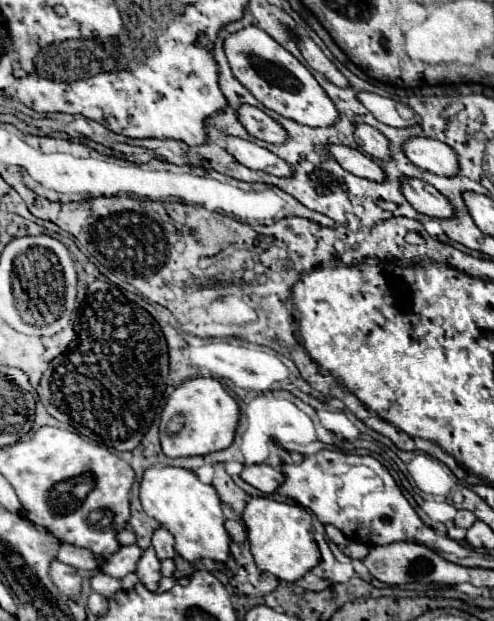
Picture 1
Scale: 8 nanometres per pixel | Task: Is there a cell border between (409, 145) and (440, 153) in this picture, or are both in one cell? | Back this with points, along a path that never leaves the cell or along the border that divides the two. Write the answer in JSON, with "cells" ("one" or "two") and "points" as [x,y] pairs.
{"cells":"one","points":[[425,145]]}

